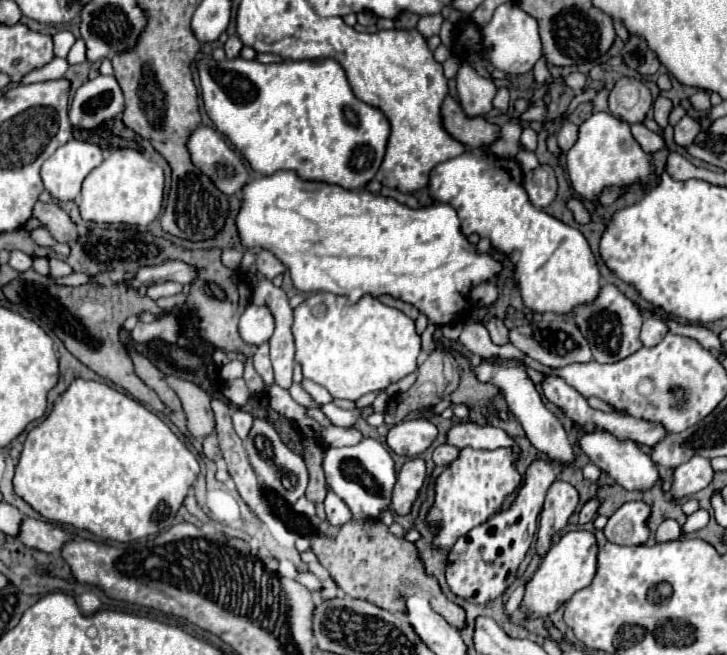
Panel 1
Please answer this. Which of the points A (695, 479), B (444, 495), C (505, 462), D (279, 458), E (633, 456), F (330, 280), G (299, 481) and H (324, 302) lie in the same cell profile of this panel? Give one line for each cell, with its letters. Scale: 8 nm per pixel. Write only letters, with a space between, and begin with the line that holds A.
A
B C
D G
E
F
H

